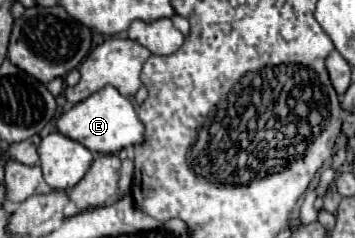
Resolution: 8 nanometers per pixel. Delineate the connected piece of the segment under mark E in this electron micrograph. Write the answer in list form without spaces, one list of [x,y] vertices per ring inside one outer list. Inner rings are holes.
[[[105,86],[99,92],[91,94],[87,100],[75,104],[57,120],[57,130],[73,140],[79,140],[93,152],[99,154],[117,154],[127,146],[145,142],[145,126],[139,120],[129,98],[121,96],[115,86]]]

